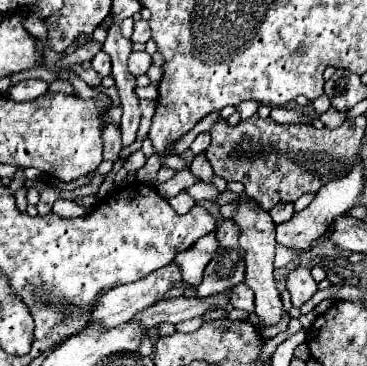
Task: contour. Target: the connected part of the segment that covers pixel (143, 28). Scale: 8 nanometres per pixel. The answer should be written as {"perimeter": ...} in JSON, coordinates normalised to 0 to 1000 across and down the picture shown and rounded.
{"perimeter":[[[373,55],[357,109],[362,109],[362,115],[406,115],[406,104],[411,104],[411,77],[406,77],[406,66],[401,66],[395,55]]]}

